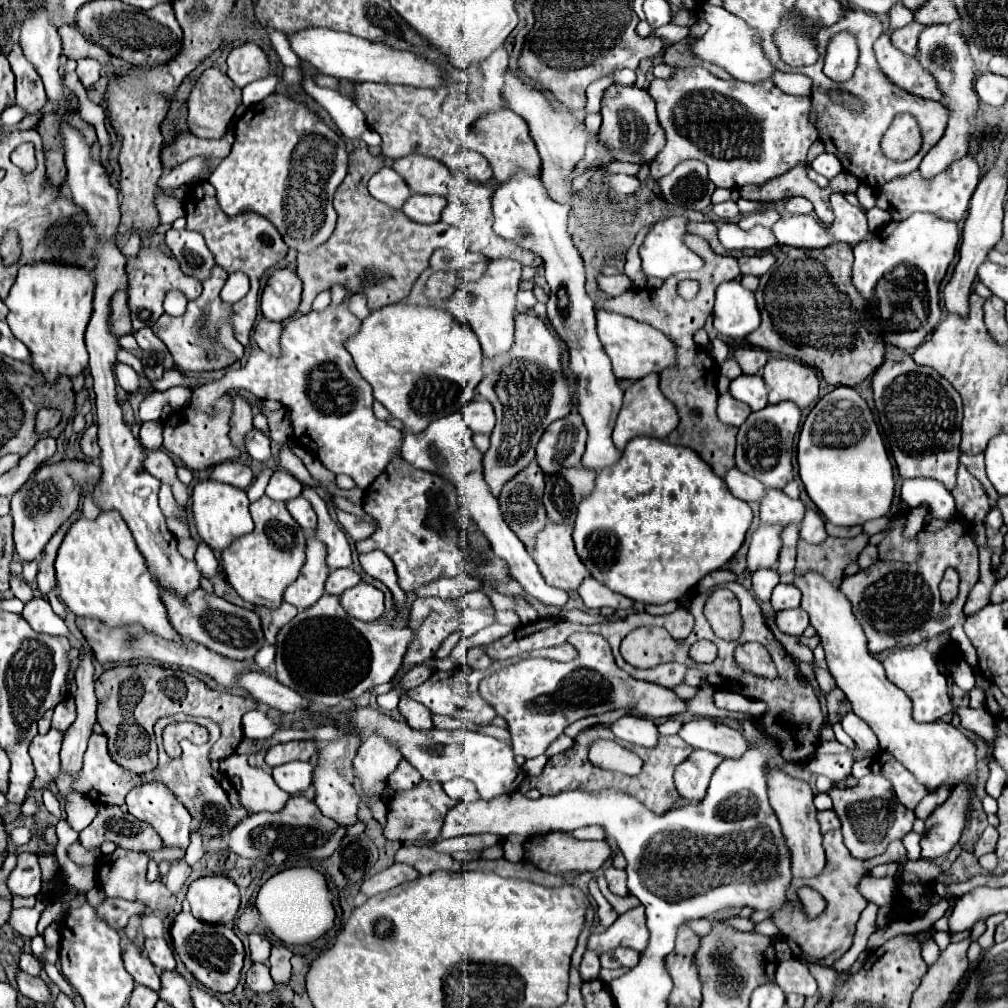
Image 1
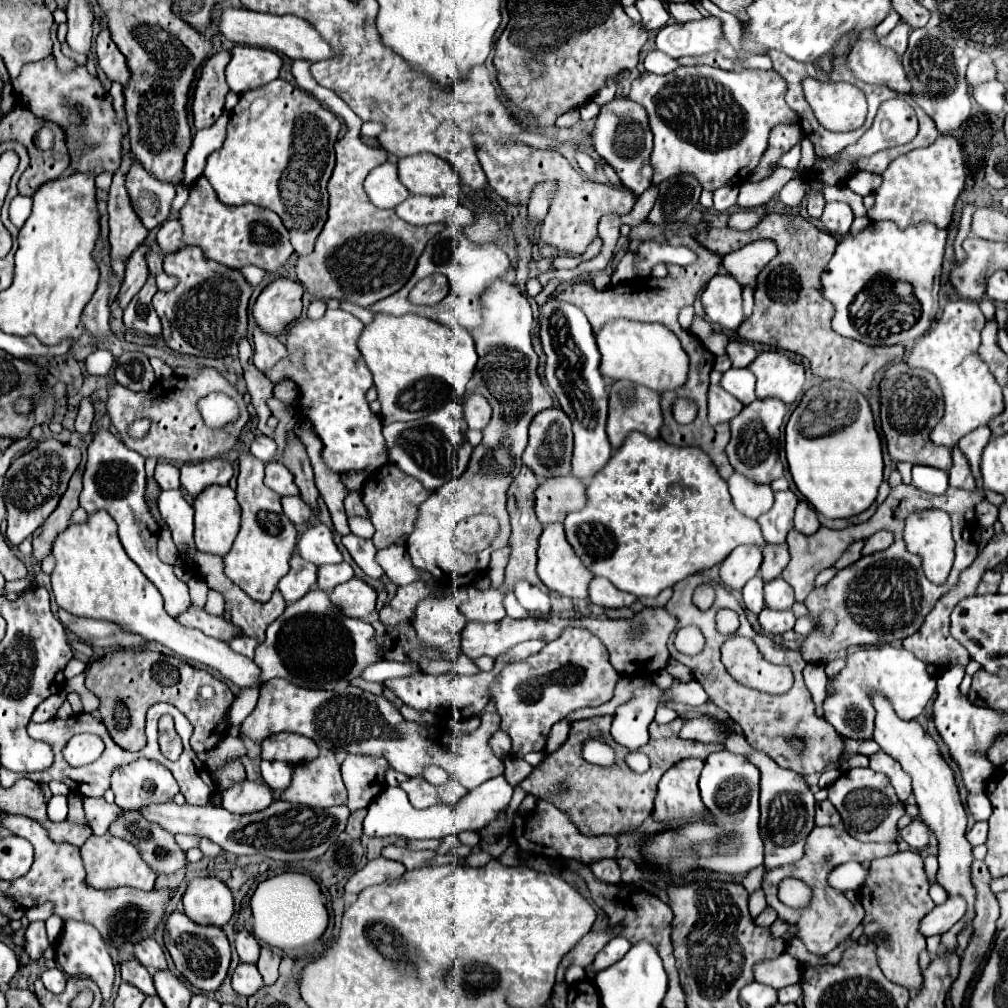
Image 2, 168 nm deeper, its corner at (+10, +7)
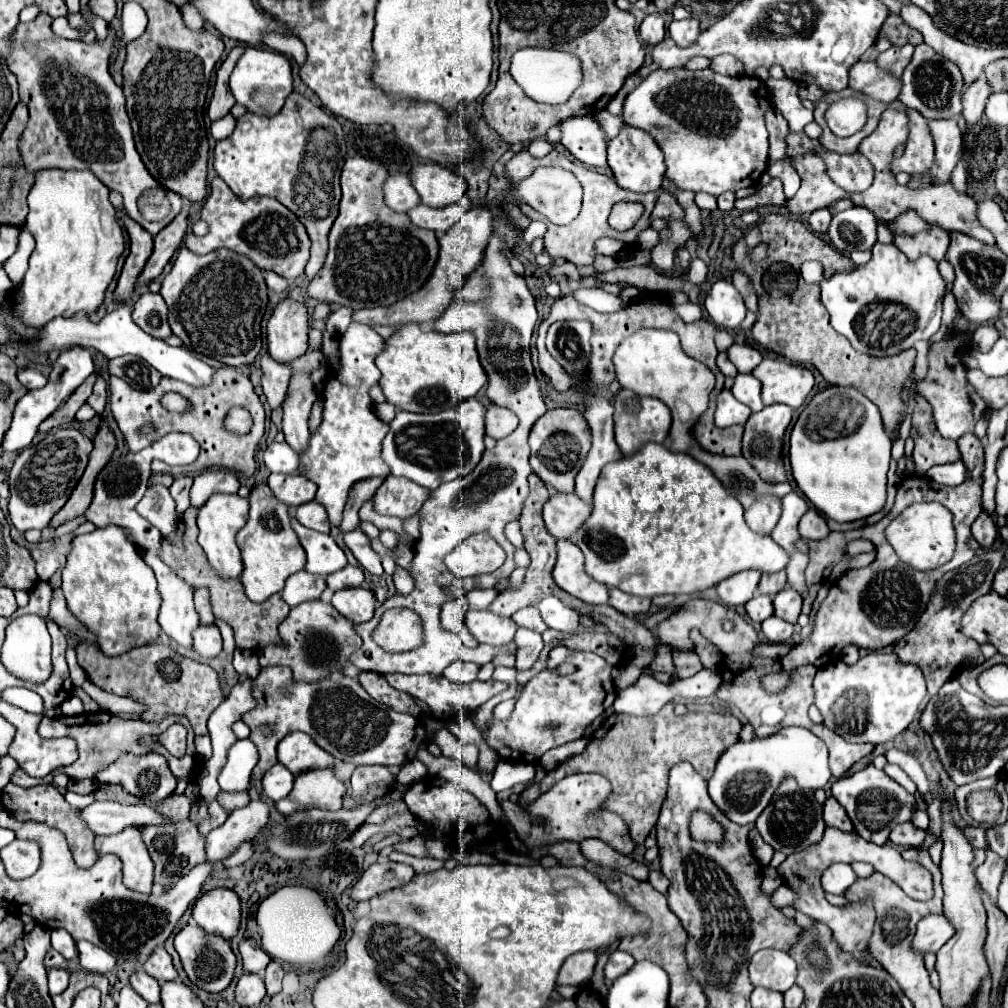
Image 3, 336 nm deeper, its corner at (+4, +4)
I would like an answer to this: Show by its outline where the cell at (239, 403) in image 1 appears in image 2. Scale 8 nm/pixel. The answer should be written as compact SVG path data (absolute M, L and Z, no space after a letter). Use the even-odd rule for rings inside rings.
M240 449L240 475L238 475L238 503L242 507L240 531L230 553L224 557L226 575L254 601L268 601L278 581L288 573L290 557L296 547L298 531L284 515L280 497L264 483L264 463Z

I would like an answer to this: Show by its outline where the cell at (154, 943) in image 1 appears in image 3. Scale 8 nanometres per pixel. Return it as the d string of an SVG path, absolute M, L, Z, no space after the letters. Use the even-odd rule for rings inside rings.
M164 946L154 948L154 952L150 954L150 958L148 958L146 964L144 964L144 970L146 970L150 976L154 976L160 984L178 978L178 972L176 972L176 968L174 968L174 964L172 964L172 958L170 958L170 954L164 950Z

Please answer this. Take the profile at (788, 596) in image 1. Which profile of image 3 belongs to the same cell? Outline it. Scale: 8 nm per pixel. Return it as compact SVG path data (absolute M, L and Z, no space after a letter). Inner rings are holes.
M784 588L774 596L774 616L796 624L800 610L802 610L802 596L796 590Z

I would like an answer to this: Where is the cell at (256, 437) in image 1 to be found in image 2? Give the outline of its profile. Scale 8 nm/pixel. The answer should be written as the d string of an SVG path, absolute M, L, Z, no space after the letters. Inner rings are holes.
M258 435L258 437L252 441L250 451L252 451L252 455L258 457L260 461L270 463L270 461L274 461L274 457L276 457L276 443L274 443L274 439L270 439L270 437L266 437L266 435Z

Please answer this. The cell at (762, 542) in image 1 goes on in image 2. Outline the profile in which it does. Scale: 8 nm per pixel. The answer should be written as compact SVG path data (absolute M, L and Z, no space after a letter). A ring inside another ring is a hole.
M756 545L736 547L720 565L720 583L730 589L742 589L760 569L762 549Z

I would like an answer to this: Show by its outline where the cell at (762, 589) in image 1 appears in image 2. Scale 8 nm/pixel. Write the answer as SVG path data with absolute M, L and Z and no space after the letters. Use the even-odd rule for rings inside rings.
M756 575L750 583L746 583L746 589L742 589L742 595L744 595L744 605L752 611L752 613L760 613L760 609L764 607L764 595L762 595L762 587L764 587L764 581Z

